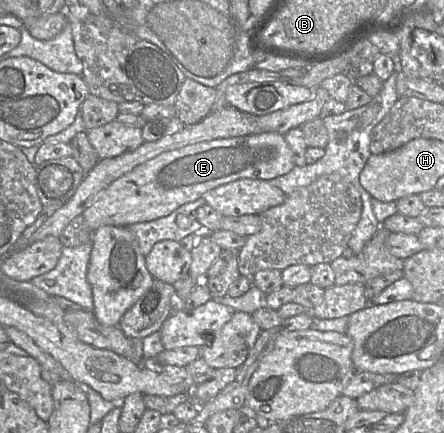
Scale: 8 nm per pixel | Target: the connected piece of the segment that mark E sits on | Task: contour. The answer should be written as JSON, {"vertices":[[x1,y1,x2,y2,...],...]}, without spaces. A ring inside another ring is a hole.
{"vertices":[[263,132,199,142,164,152,113,181,95,198,90,207,82,213,82,216,91,232,106,225,128,227,135,223,148,222,168,216,183,204,197,200,205,192,220,185,241,178,268,181,289,173,294,166,296,165,292,150,286,142,284,135,276,132]]}

